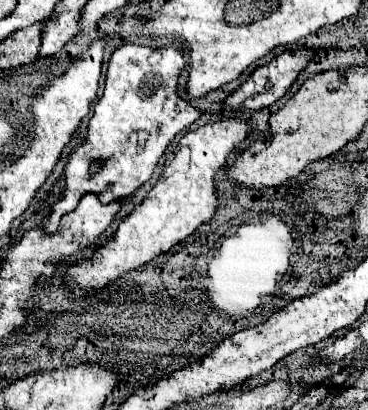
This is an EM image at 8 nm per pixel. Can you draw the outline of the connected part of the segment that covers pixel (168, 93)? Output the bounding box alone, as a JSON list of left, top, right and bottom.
[40,43,200,235]

